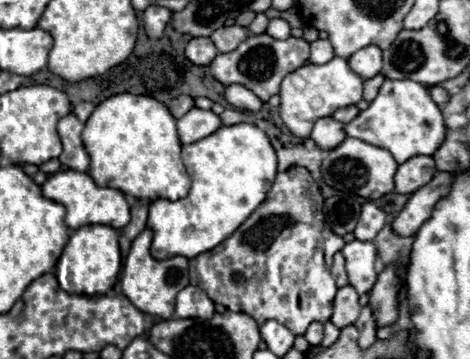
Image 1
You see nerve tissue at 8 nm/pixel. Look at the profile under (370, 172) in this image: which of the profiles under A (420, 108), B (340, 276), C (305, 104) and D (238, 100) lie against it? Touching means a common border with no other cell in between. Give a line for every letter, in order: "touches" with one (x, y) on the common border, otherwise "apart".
A: touches (376, 146)
B: apart
C: apart
D: apart

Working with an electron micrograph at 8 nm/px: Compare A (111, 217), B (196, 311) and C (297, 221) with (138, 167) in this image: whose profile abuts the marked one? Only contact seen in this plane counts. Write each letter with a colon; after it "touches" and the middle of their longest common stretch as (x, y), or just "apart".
A: touches (107, 186)
B: apart
C: apart

